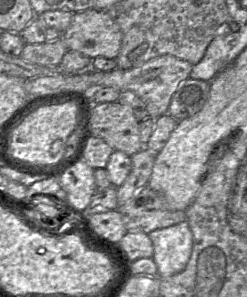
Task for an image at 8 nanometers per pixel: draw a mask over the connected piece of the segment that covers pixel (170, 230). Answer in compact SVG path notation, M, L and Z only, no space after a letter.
M188 222L156 229L148 234L153 243L157 276L166 278L184 270L192 252L193 235Z

